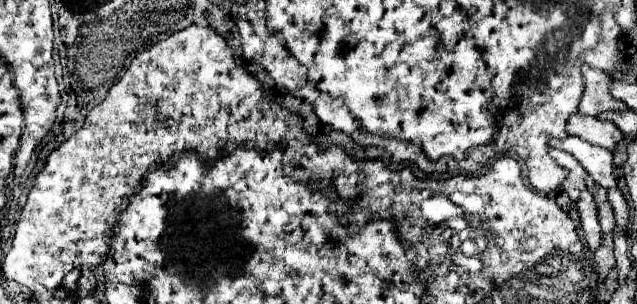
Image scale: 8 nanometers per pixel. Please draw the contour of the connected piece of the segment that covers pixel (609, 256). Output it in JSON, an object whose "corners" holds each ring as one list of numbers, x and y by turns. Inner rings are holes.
{"corners":[[603,235,601,247,597,251,593,251,593,259,597,261,599,267,599,279,603,281,607,277,607,273,615,267,615,257,613,257,613,237,611,235]]}

